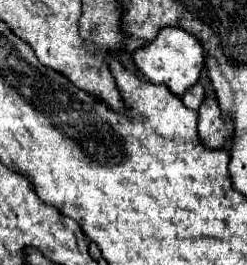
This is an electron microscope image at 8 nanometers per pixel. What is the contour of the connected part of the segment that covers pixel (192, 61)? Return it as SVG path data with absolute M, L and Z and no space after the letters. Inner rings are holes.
M163 27L151 43L147 43L145 47L139 47L133 53L133 61L135 61L137 71L147 81L163 83L175 95L181 95L185 89L189 89L191 85L197 83L199 73L201 73L203 63L205 63L205 55L203 55L201 43L193 35L189 35L187 31L183 31L179 27Z

